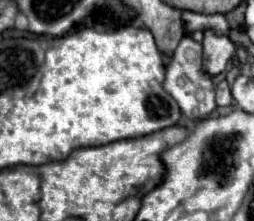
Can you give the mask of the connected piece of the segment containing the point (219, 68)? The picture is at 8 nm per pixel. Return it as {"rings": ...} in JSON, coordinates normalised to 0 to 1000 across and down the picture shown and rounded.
{"rings":[[[811,136],[803,145],[803,326],[819,326],[819,344],[835,353],[882,326],[921,226],[929,208],[898,181],[898,163],[850,163],[827,136]]]}

